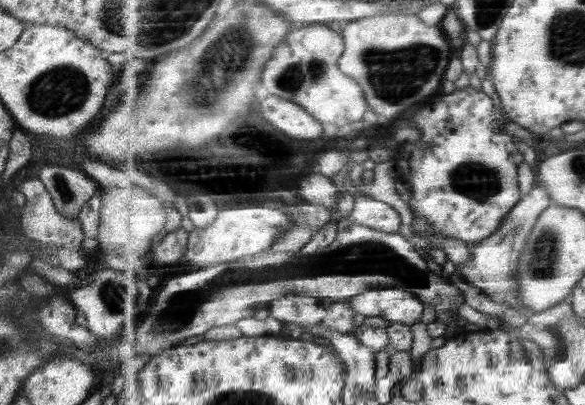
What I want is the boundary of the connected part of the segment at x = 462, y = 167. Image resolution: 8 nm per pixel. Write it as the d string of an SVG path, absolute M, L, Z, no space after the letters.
M472 85L464 89L457 88L411 119L409 125L421 130L422 138L417 145L407 145L401 163L396 164L401 165L398 168L400 178L406 178L413 191L409 203L412 211L429 221L429 225L433 225L439 235L467 241L471 247L479 245L497 233L507 215L519 205L523 197L519 187L519 169L525 163L525 157L517 146L517 141L521 139L503 131L504 124L509 120L504 109L497 109L487 93Z

